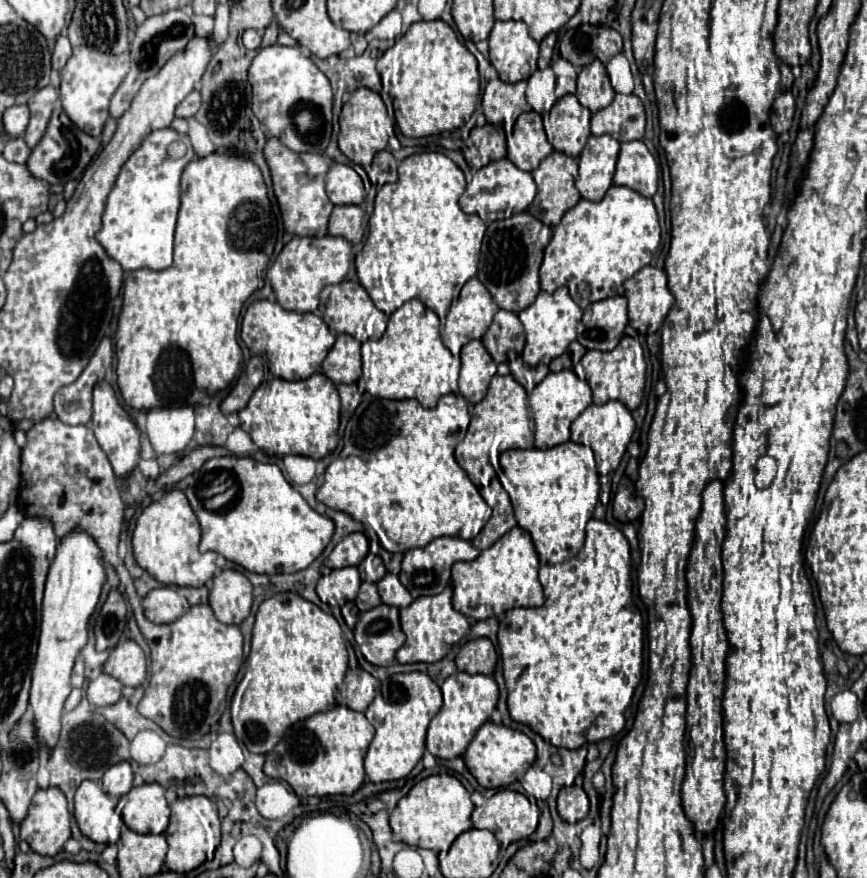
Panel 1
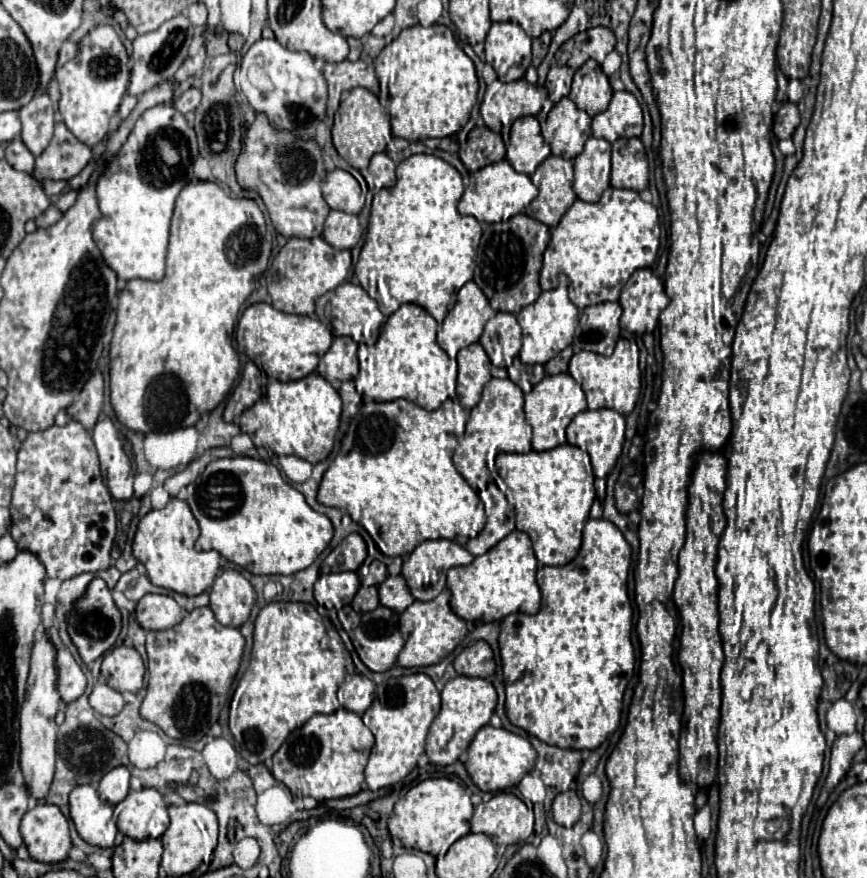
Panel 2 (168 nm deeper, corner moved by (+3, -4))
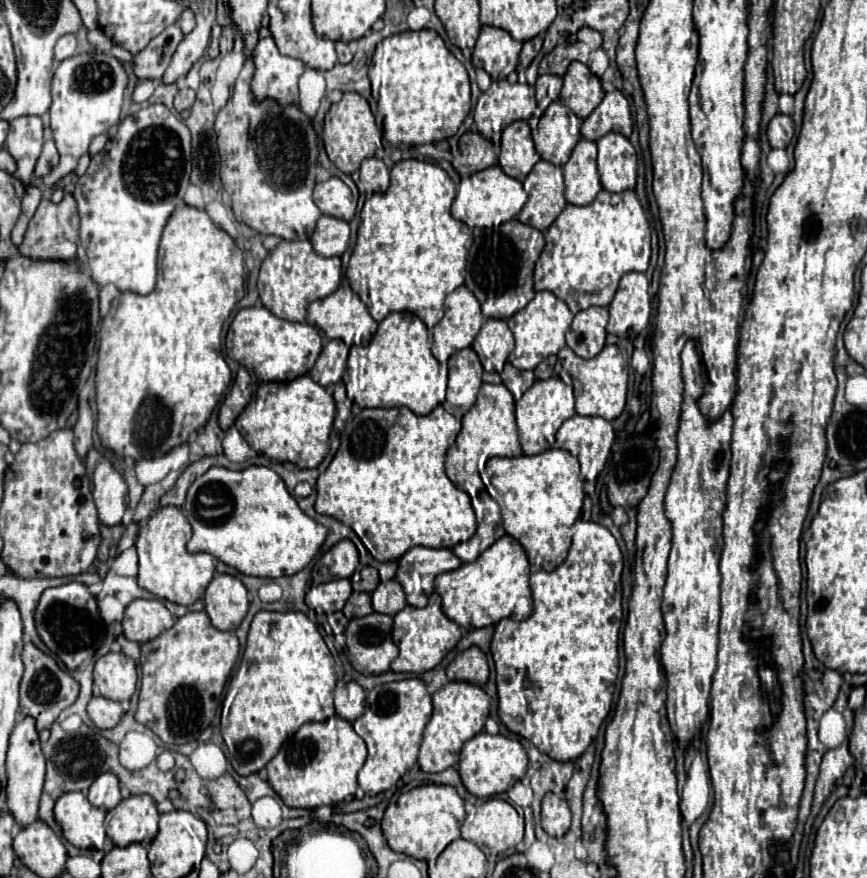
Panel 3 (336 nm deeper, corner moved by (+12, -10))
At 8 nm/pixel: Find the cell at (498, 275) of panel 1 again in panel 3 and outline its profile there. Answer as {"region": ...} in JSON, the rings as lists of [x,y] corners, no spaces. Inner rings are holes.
{"region":[[[511,220],[493,230],[475,230],[473,246],[467,256],[467,278],[465,286],[475,294],[481,304],[481,312],[487,318],[511,318],[515,312],[527,306],[533,300],[533,278],[529,280],[529,266],[533,276],[533,266],[543,250],[543,234],[535,228],[521,224],[519,220]],[[533,238],[533,248],[531,248]]]}

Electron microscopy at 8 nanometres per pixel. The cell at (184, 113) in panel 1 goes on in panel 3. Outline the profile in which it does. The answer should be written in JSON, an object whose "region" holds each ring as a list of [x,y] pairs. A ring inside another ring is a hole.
{"region":[[[179,90],[177,96],[175,96],[175,110],[177,112],[183,112],[183,110],[189,110],[195,102],[195,92],[193,90]]]}

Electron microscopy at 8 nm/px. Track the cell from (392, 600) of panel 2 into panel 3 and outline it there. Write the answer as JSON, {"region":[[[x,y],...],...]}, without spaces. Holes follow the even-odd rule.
{"region":[[[397,580],[381,582],[371,596],[373,596],[373,610],[387,616],[395,616],[407,604],[405,592]]]}

